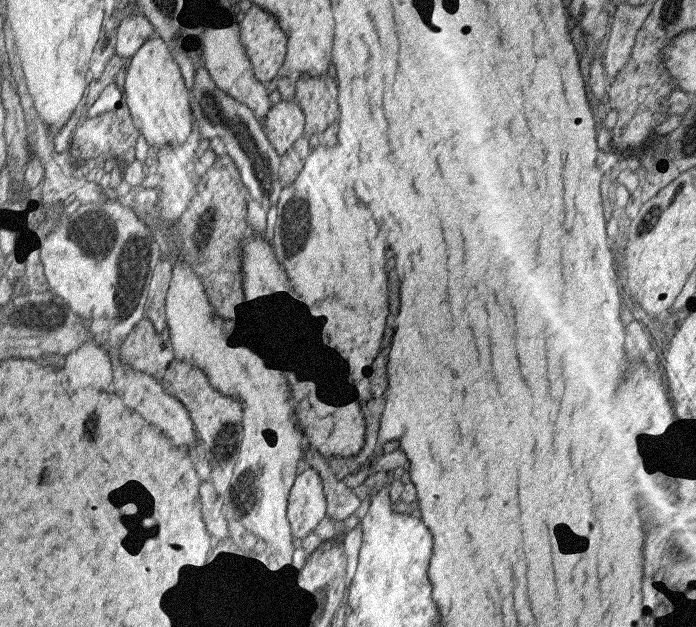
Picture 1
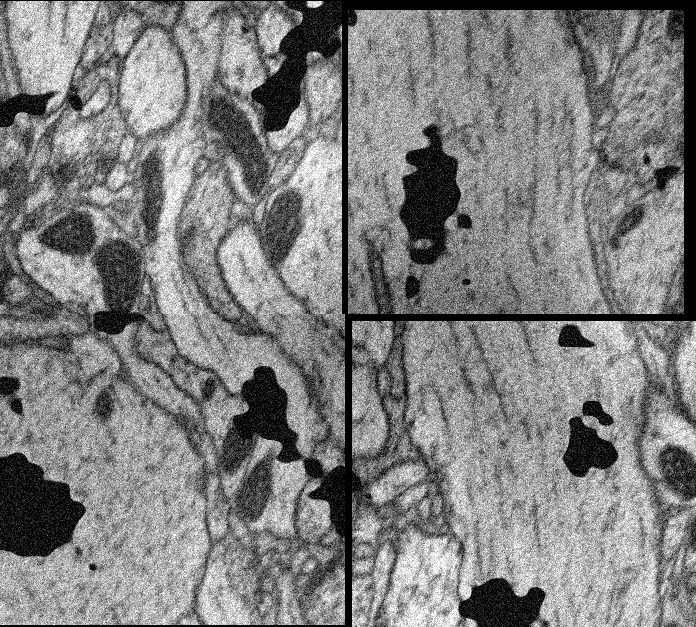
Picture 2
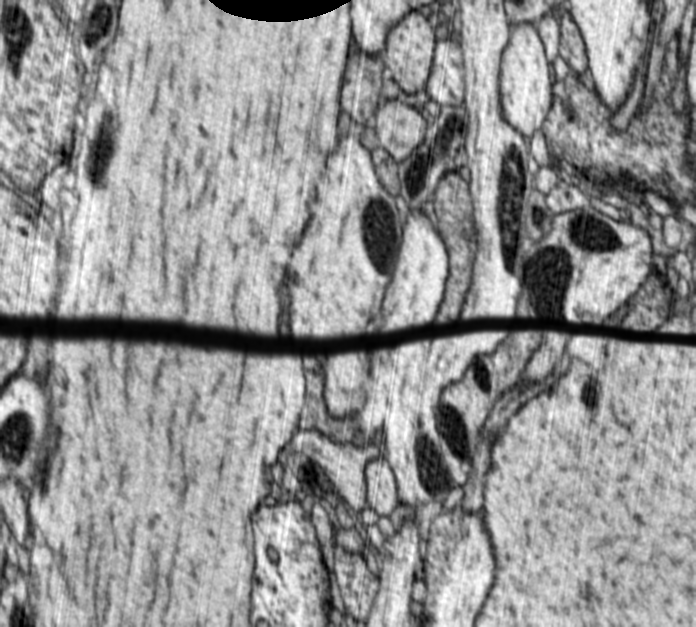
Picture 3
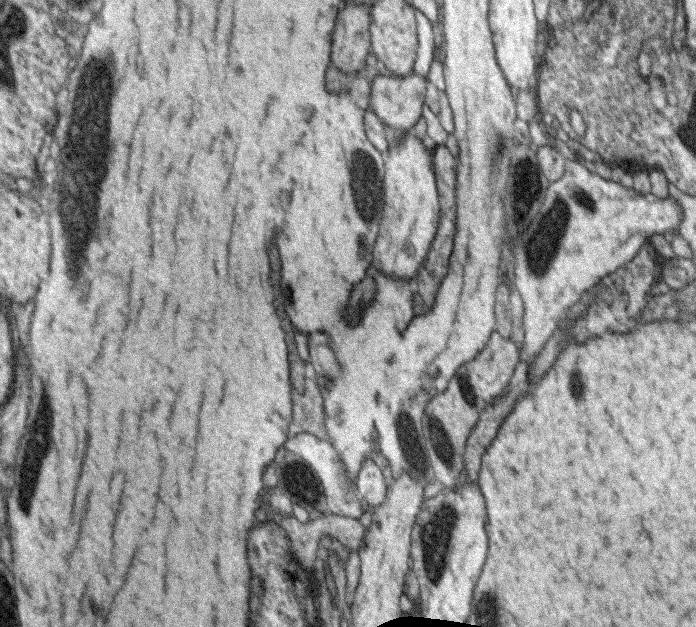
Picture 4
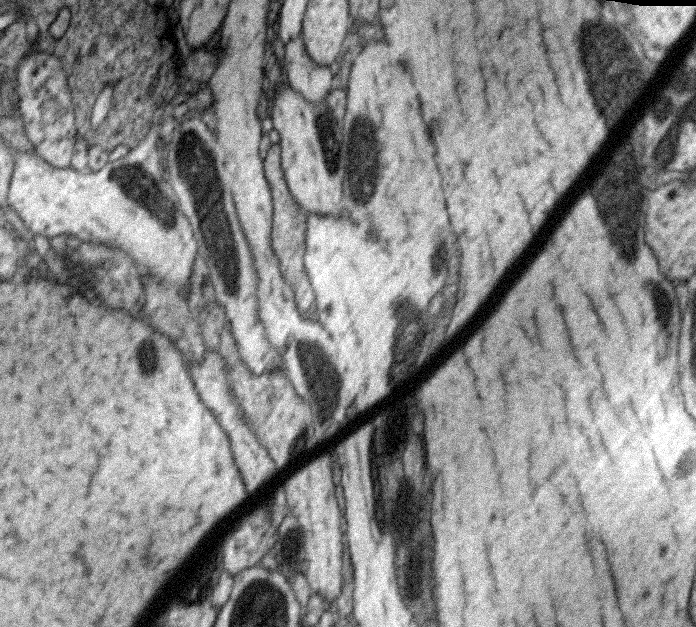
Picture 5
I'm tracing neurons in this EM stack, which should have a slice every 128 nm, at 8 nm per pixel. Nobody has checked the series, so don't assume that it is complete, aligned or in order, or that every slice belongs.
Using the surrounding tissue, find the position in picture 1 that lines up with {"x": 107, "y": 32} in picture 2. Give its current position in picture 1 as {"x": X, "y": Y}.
{"x": 120, "y": 25}

